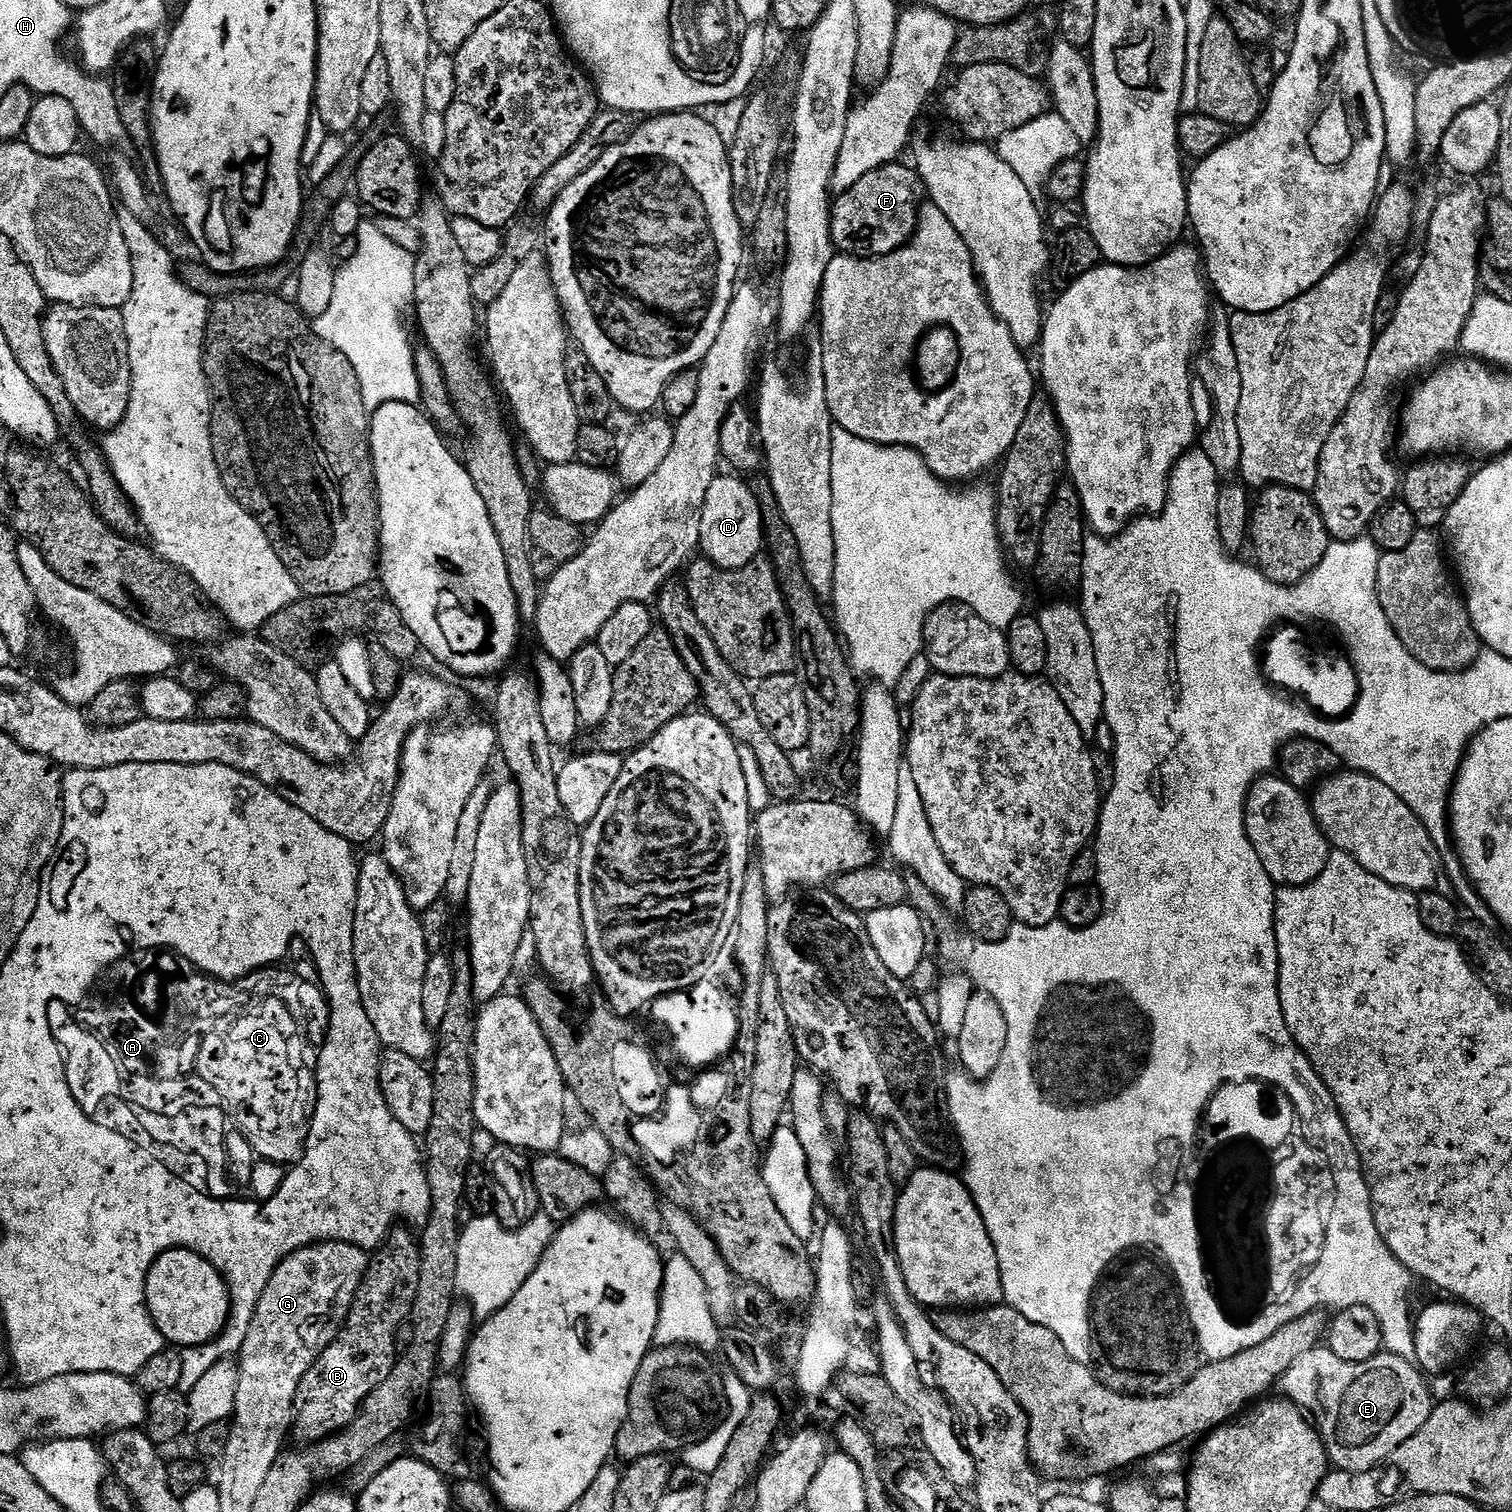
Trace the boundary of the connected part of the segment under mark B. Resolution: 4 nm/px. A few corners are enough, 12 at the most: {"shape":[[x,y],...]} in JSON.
{"shape":[[393,1227],[344,1327],[296,1391],[290,1432],[346,1427],[396,1365],[420,1245]]}

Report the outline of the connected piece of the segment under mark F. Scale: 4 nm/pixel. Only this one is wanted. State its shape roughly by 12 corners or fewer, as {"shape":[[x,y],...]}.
{"shape":[[904,162],[832,206],[832,247],[885,256],[911,240],[926,193]]}

